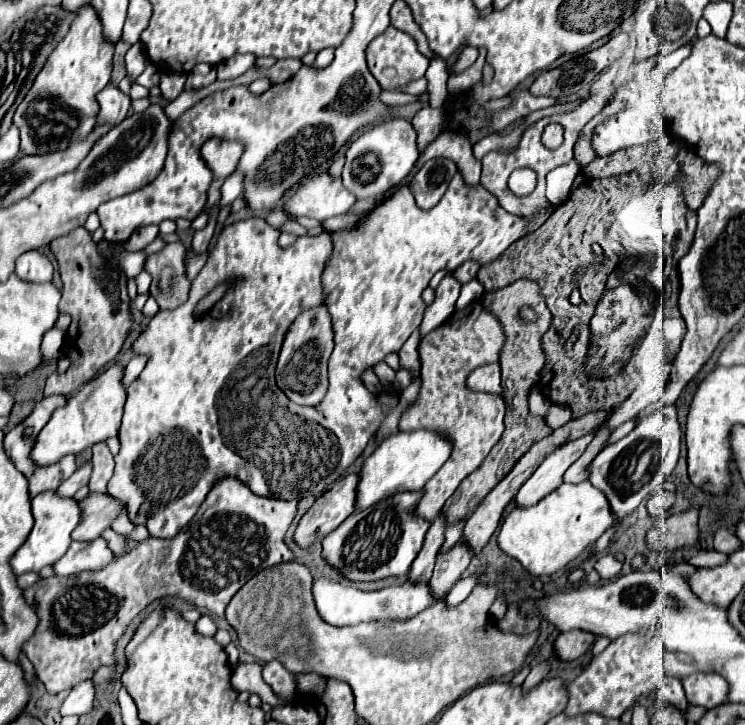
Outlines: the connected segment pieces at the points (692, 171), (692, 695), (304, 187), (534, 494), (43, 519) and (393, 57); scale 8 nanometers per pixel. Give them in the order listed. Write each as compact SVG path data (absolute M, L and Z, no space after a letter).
M686 151L680 165L684 169L684 199L688 209L696 211L704 203L704 197L708 195L708 189L712 189L716 177L720 177L720 169L716 169L716 165L708 165L708 161L698 157L694 151Z
M696 673L682 677L682 687L690 705L712 709L728 703L728 683L718 673Z
M320 173L298 187L298 191L284 203L284 213L290 217L306 215L322 221L350 211L354 201L356 197L344 189L340 177Z
M584 435L584 437L578 437L574 441L560 445L560 449L550 453L542 461L542 465L534 471L534 475L520 487L516 495L516 503L522 507L534 505L548 493L552 493L556 487L560 487L562 475L586 451L590 441L592 441L592 435Z
M44 491L32 499L32 513L34 513L34 527L28 539L24 541L24 545L12 555L12 561L10 561L14 575L22 575L28 571L40 571L42 567L56 563L70 547L72 543L70 533L80 521L78 503L74 499L62 499L52 491Z
M396 27L386 29L382 35L378 35L372 43L369 43L366 49L366 60L371 74L376 77L380 87L390 91L398 91L408 81L416 81L424 77L428 69L428 59L418 51L416 41L408 37L408 33L402 33Z

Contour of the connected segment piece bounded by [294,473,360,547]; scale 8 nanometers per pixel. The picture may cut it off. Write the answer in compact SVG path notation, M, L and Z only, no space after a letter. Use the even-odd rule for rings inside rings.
M350 473L338 479L332 489L328 489L314 507L302 517L294 539L300 547L308 547L314 541L322 541L332 529L336 529L346 517L354 513L356 503L356 485L360 481L358 473Z

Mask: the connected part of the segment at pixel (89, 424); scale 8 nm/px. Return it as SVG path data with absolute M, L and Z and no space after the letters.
M114 363L104 369L100 375L90 379L78 393L74 393L64 407L58 407L46 427L40 431L36 445L32 449L32 459L38 467L56 463L60 457L68 453L80 453L94 443L106 441L108 437L116 437L122 421L122 407L126 401L126 391L122 385L124 367Z

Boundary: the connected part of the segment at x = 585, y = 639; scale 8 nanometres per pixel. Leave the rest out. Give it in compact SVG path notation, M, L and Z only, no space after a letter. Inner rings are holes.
M568 631L568 633L560 633L554 641L554 649L552 649L552 657L560 659L560 661L574 661L580 655L584 655L594 643L594 635L586 633L586 631Z

